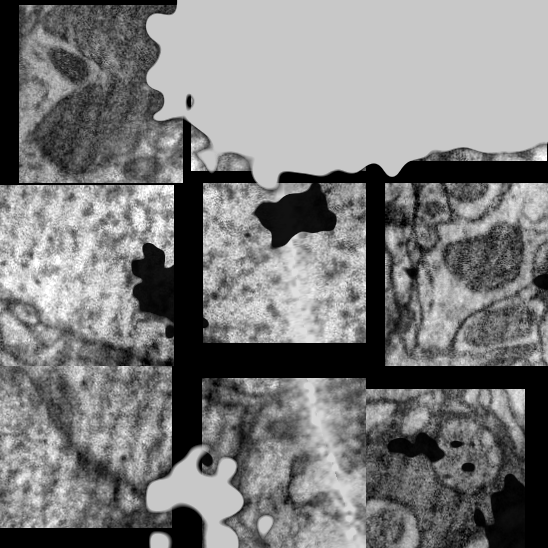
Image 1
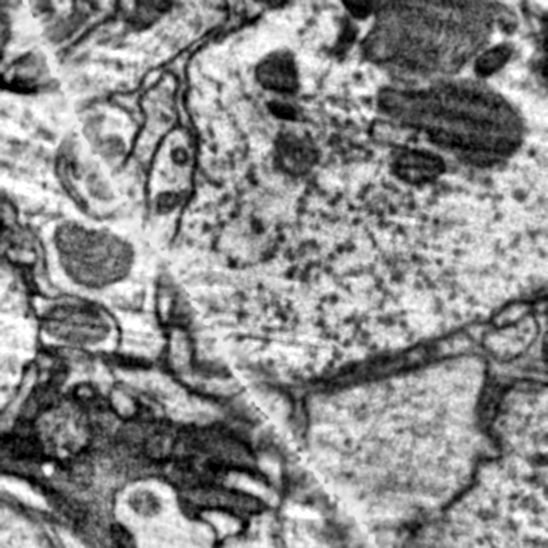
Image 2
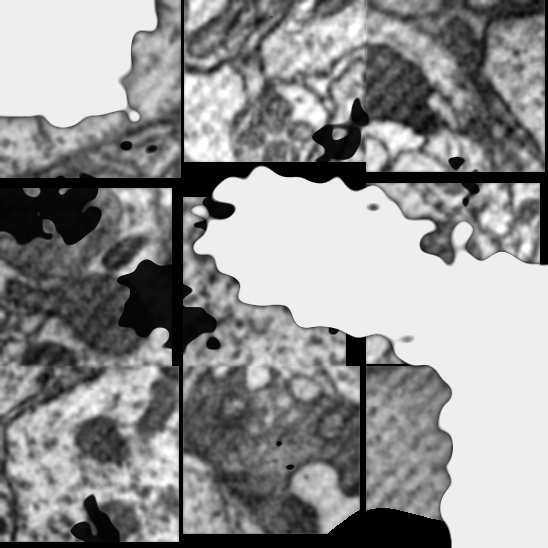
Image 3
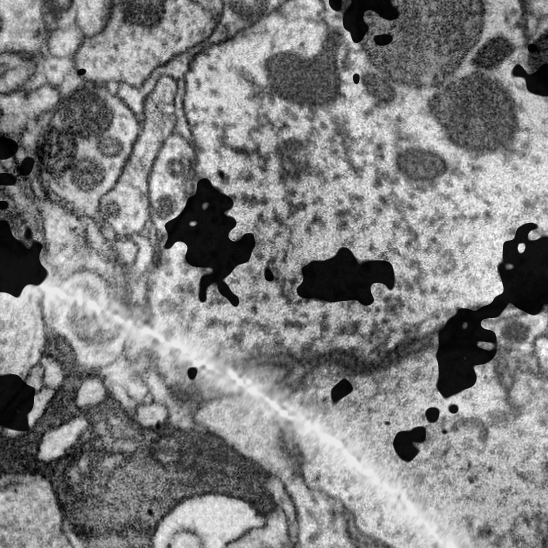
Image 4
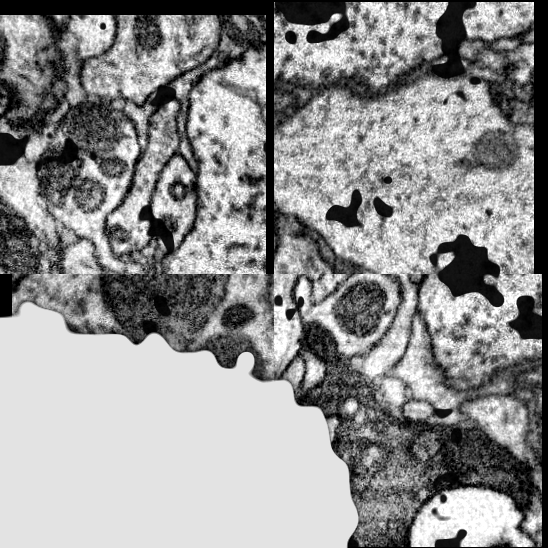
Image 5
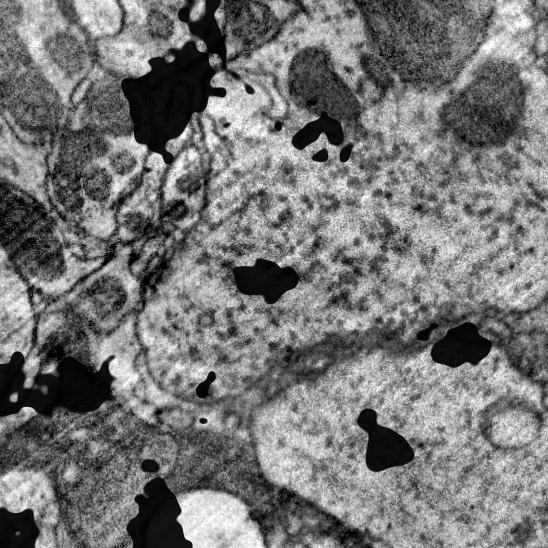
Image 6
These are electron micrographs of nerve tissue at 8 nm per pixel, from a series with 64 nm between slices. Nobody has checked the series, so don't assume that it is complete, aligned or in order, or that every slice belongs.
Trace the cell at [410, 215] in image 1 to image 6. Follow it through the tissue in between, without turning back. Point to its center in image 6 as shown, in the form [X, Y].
[184, 190]

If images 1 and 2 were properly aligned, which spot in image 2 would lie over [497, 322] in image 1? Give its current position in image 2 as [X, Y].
[76, 320]

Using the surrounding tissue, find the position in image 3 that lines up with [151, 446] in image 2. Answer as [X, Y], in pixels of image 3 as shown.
[323, 423]

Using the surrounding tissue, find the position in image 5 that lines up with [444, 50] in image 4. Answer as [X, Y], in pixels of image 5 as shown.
[190, 314]

